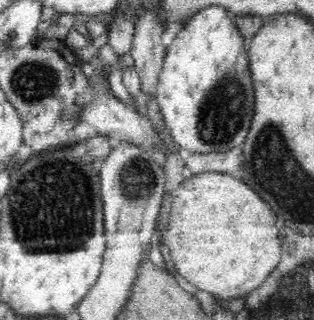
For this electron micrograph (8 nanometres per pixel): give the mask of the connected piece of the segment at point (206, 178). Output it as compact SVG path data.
M190 175L171 193L171 209L165 245L177 272L197 289L234 300L260 288L278 266L282 240L274 224L274 210L232 175Z

